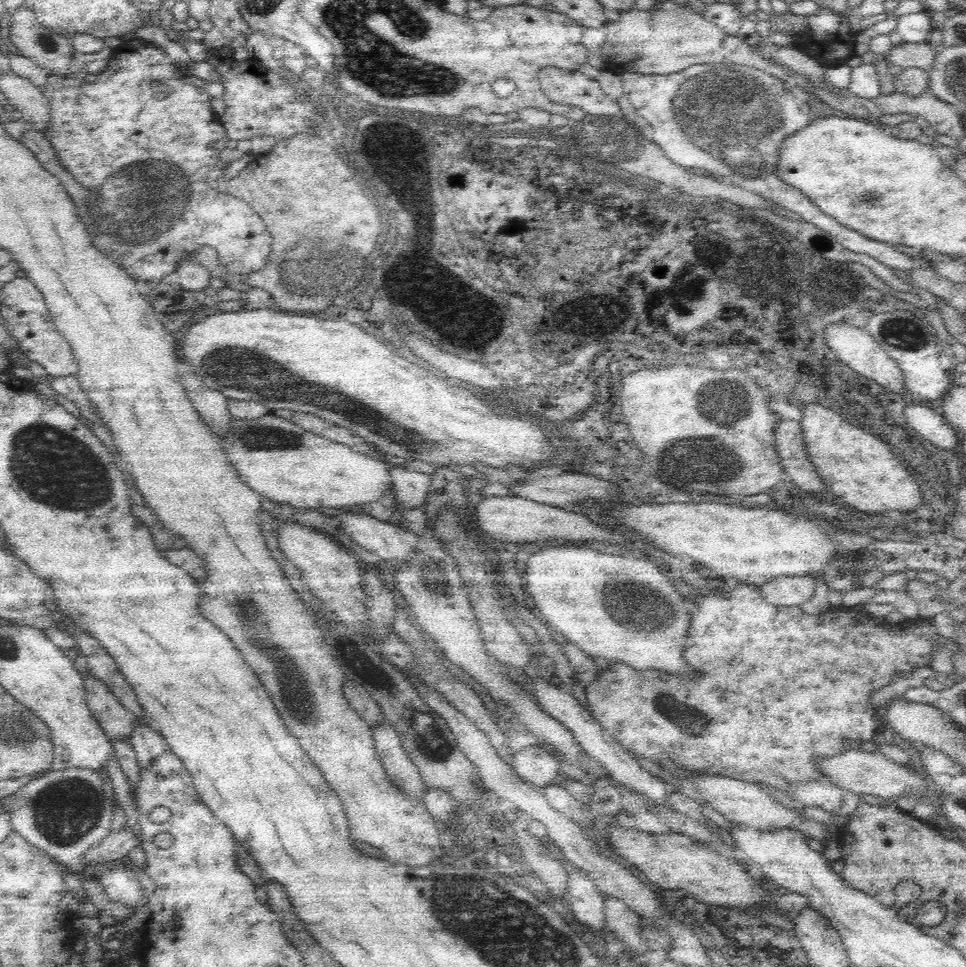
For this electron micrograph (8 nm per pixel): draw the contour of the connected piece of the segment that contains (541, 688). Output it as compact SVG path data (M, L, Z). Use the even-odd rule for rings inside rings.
M536 679L533 682L535 688L535 699L537 703L548 713L550 716L559 720L564 727L568 728L572 735L576 737L576 742L584 749L584 752L591 756L594 760L601 762L602 766L609 772L609 775L615 782L623 784L630 790L641 792L651 800L655 800L657 804L668 804L668 795L666 795L666 786L658 777L655 777L650 772L643 769L625 749L618 744L613 737L602 727L598 721L594 721L592 713L586 711L576 698L572 696L569 690L564 687L557 687L544 679Z

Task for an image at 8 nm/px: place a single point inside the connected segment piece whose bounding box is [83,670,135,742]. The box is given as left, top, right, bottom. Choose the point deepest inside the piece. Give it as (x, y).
(118, 722)

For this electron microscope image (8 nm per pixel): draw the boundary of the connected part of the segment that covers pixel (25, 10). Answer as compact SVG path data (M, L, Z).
M22 4L11 14L10 26L8 28L9 40L20 50L22 56L38 62L40 66L47 68L50 76L62 77L64 72L73 66L72 50L67 36L54 32L51 28L44 26L36 16L35 10L32 10L27 4Z

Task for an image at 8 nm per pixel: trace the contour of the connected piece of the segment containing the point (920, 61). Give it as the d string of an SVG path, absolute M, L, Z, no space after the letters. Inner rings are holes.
M905 43L891 48L891 62L888 65L893 63L901 65L904 69L921 68L929 71L943 48L943 45L933 46L930 43Z

